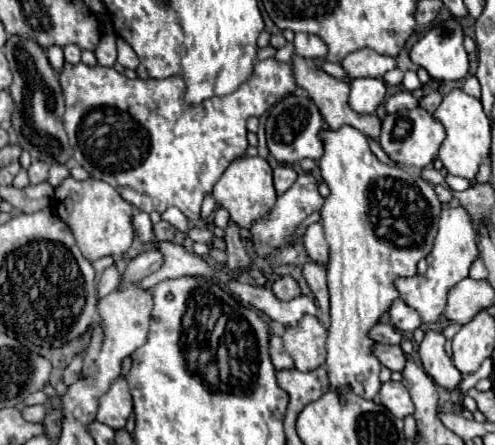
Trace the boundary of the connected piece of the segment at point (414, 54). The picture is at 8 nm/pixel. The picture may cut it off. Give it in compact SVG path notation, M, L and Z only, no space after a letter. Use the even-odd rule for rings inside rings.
M455 18L433 26L411 48L411 60L425 68L435 80L461 80L467 76L469 60L463 48L463 30Z

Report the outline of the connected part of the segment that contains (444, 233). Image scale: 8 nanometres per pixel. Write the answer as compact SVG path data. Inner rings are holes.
M463 206L447 208L441 212L439 220L439 232L433 242L433 250L427 254L427 272L415 274L411 278L397 278L395 288L399 292L399 298L415 308L423 322L439 322L445 304L447 294L451 286L455 286L459 280L467 278L469 266L479 256L479 242L477 242L477 228L469 216L469 212Z

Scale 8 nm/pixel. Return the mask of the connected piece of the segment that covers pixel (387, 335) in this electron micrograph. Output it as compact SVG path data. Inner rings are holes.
M375 324L369 330L369 338L375 342L383 342L383 344L399 344L401 342L401 334L391 324Z

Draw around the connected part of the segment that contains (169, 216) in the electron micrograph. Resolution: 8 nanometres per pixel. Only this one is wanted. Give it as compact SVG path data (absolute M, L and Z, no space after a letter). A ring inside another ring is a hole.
M177 207L168 208L161 215L161 219L169 222L178 231L181 231L184 233L187 233L189 231L188 219Z

